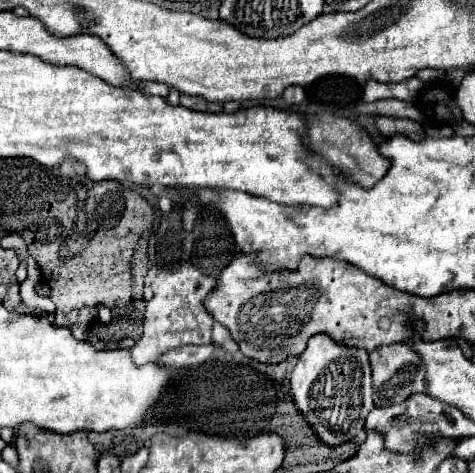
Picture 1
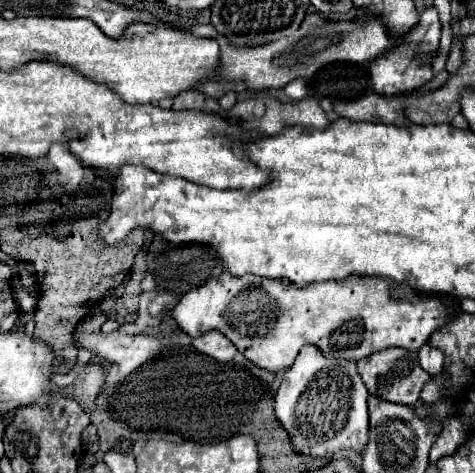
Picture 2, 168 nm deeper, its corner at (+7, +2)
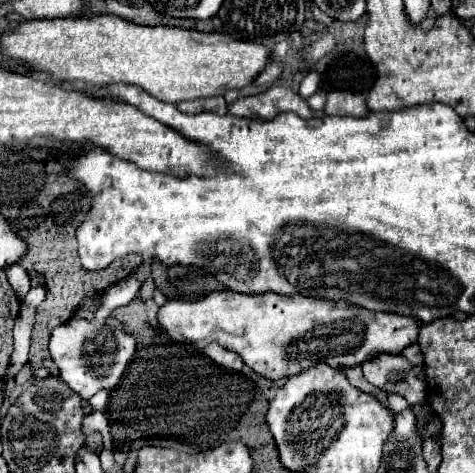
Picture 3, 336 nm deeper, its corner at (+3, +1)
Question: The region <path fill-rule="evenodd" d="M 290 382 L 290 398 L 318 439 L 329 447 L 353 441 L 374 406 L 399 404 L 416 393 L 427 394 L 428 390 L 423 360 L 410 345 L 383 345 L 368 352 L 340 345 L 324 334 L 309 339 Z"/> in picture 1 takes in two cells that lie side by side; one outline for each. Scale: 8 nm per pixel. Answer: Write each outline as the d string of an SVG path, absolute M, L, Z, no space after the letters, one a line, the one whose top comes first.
M317 334L309 339L305 351L298 358L291 374L288 392L299 413L303 414L303 419L307 420L308 426L318 435L318 439L325 446L338 447L357 437L357 433L364 428L368 413L374 408L371 376L368 351L340 345L328 335Z
M406 343L383 345L368 352L374 406L399 404L416 393L427 394L426 370L420 355Z

